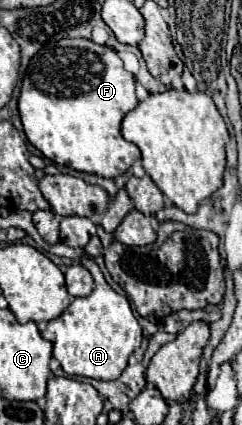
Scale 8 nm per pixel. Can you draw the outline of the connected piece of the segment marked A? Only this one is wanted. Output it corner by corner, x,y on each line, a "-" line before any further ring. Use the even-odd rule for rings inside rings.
85,256
81,260
95,278
95,290
85,298
75,298
69,308
47,324
41,332
45,340
53,342
53,356
61,368
71,376
85,376
97,380
115,380
127,366
129,356
141,346
143,328
131,312
131,304
125,296
117,294
103,278
99,266

